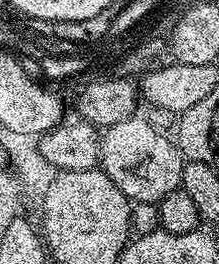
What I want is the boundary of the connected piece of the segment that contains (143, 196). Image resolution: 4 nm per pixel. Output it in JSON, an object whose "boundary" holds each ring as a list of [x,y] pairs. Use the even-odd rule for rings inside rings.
{"boundary":[[[141,116],[120,120],[120,124],[105,127],[101,131],[98,148],[100,169],[131,203],[157,203],[168,196],[168,192],[181,187],[184,165],[182,151],[171,139],[169,142],[164,135],[158,134],[157,128],[145,122]]]}

